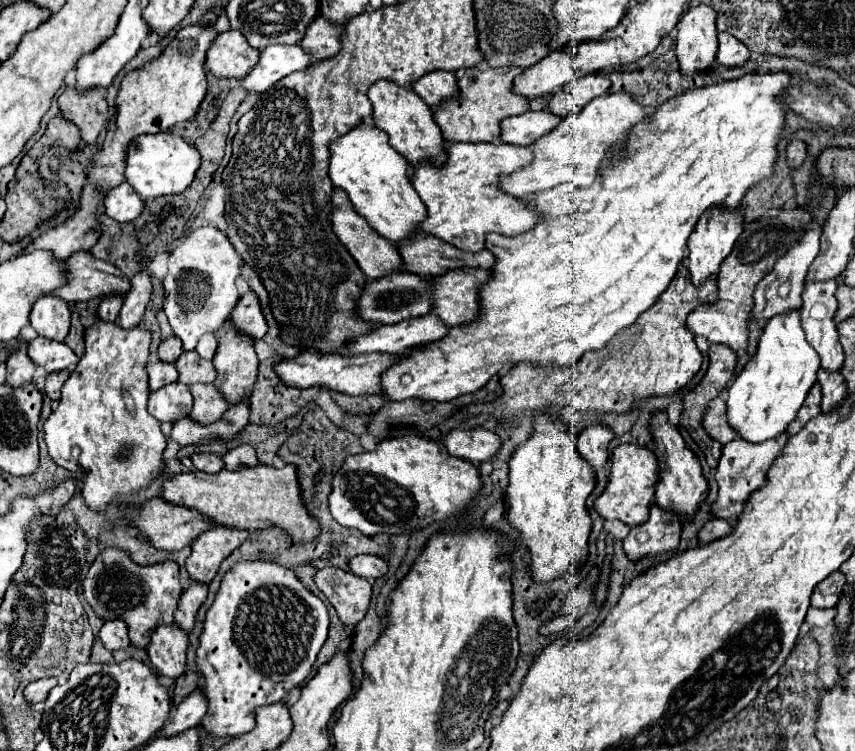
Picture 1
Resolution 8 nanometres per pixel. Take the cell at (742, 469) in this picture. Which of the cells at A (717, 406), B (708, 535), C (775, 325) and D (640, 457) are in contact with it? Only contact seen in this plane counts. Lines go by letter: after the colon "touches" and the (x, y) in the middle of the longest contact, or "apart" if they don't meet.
A: touches (731, 440)
B: touches (723, 518)
C: touches (760, 442)
D: apart

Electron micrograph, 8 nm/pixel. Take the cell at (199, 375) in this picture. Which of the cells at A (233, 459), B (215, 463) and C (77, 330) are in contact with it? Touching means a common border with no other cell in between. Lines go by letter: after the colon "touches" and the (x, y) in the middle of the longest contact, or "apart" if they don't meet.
A: apart
B: apart
C: apart

